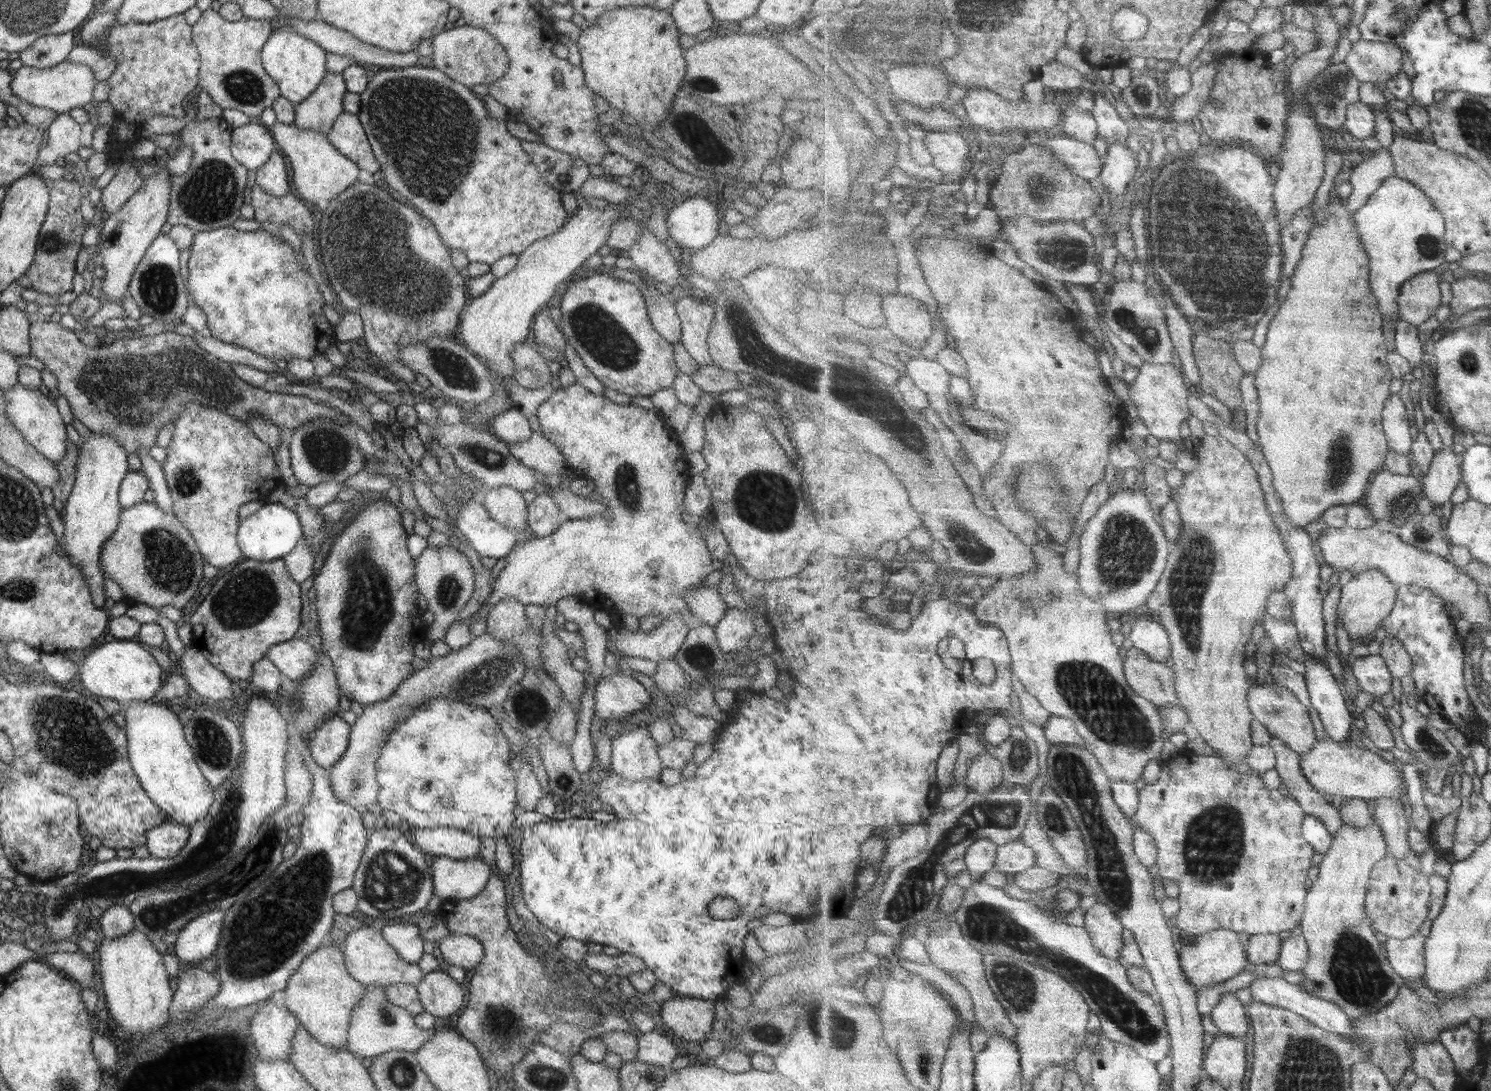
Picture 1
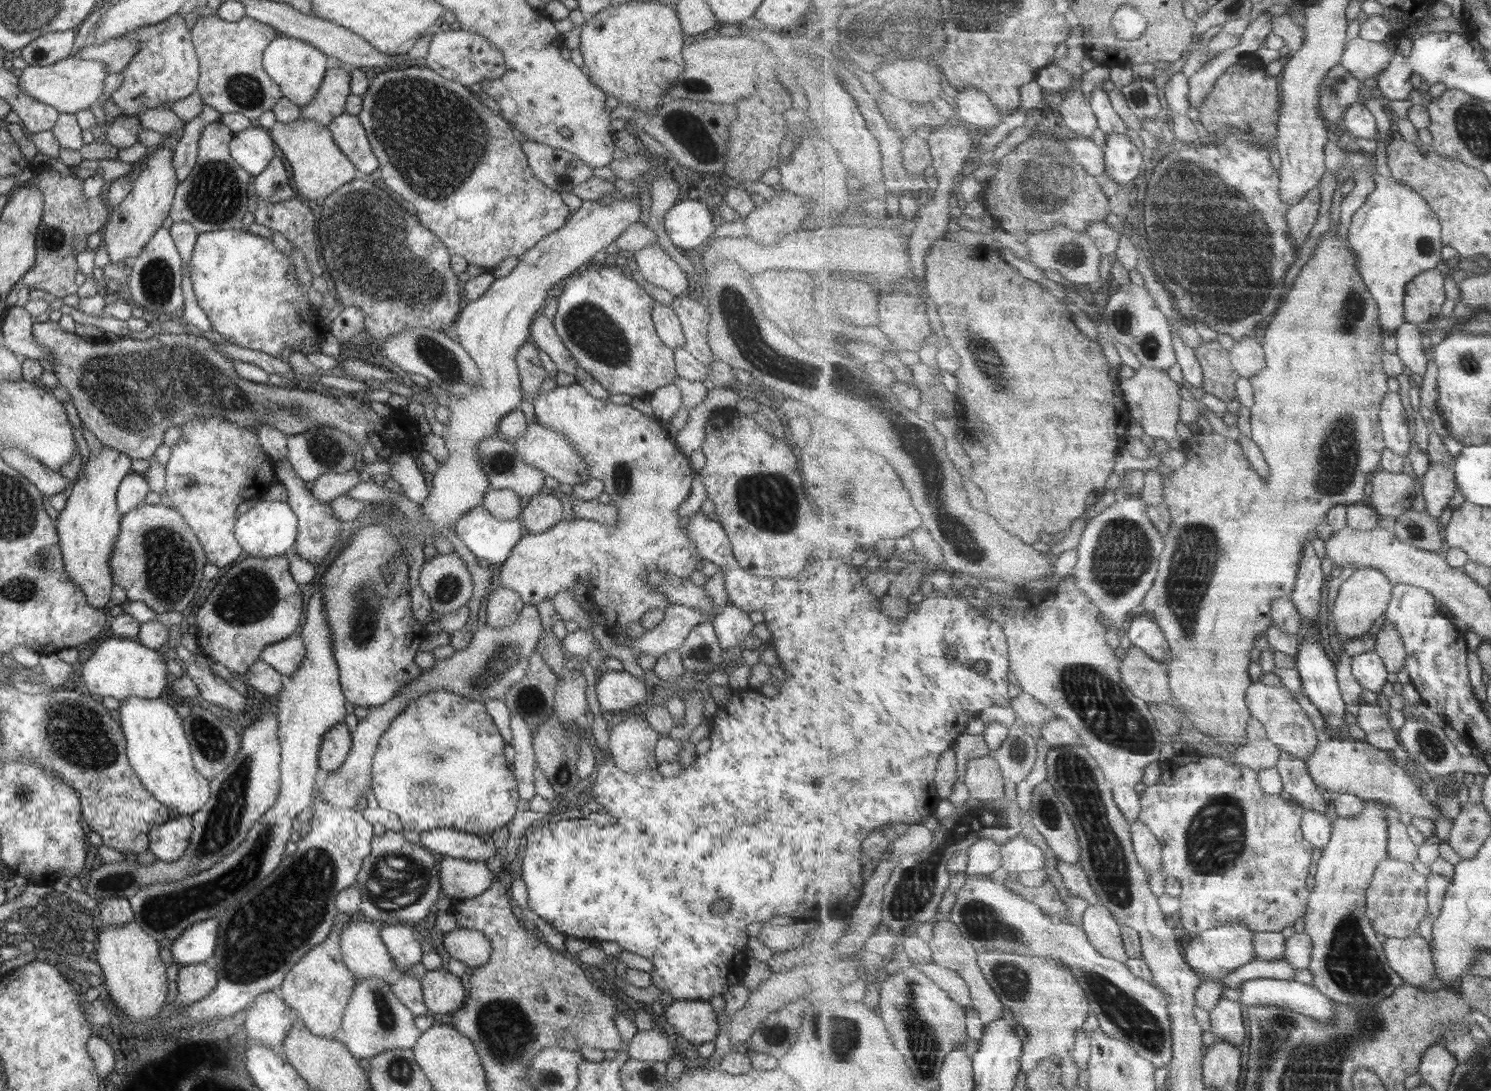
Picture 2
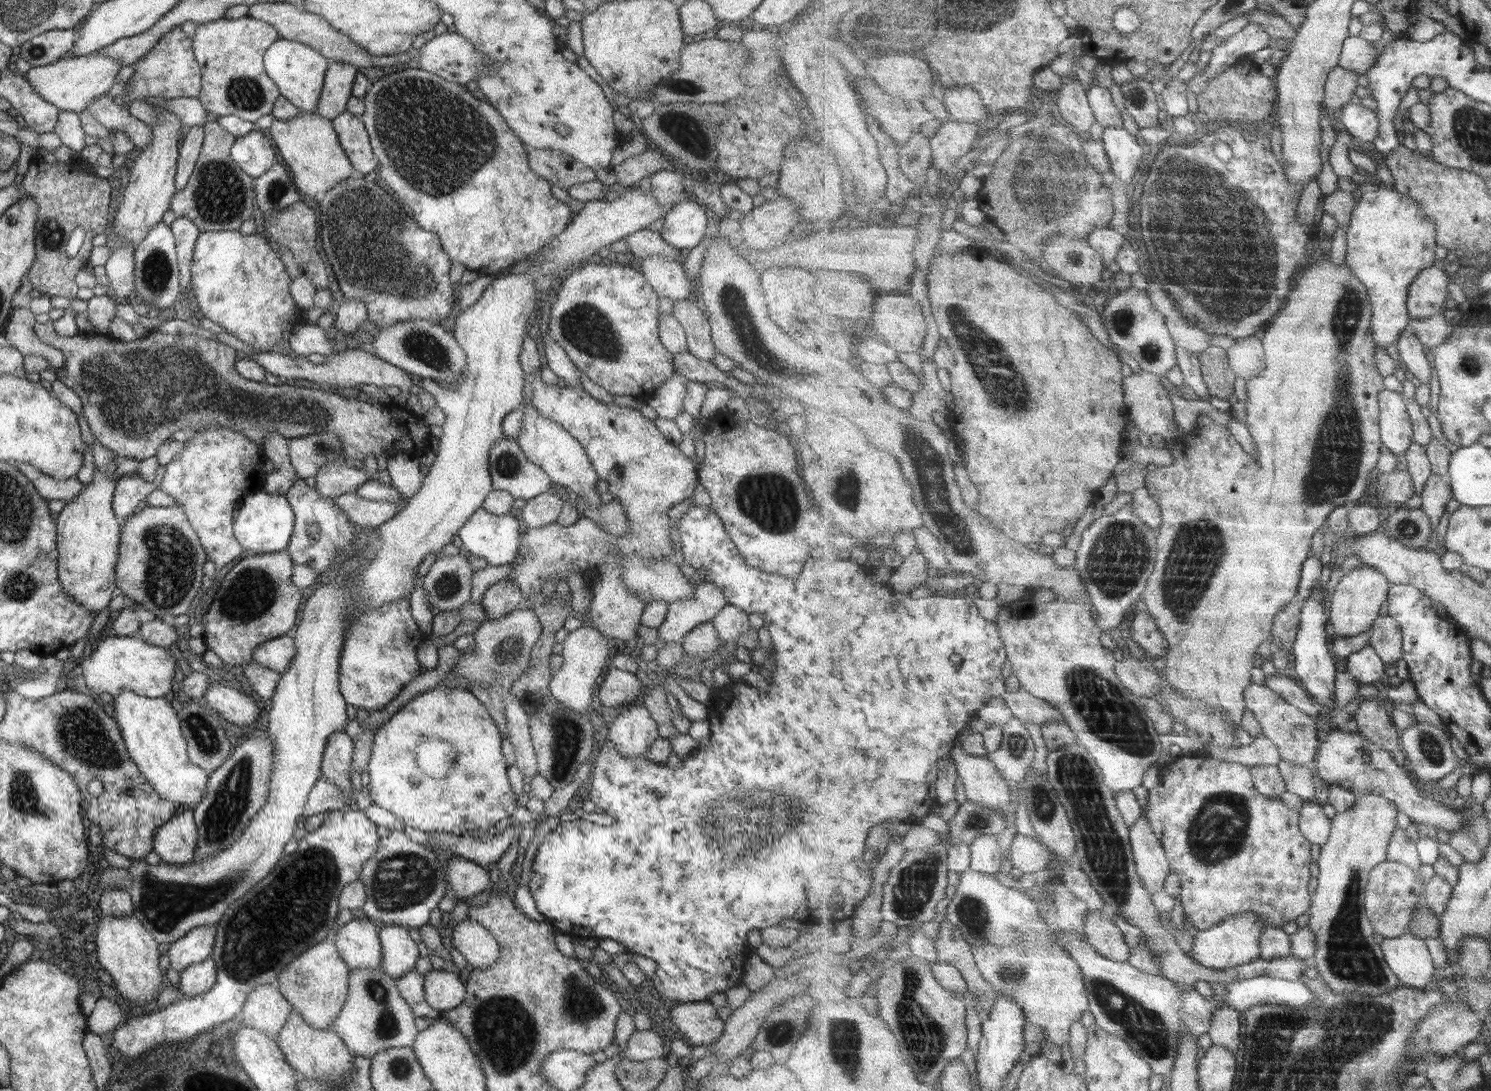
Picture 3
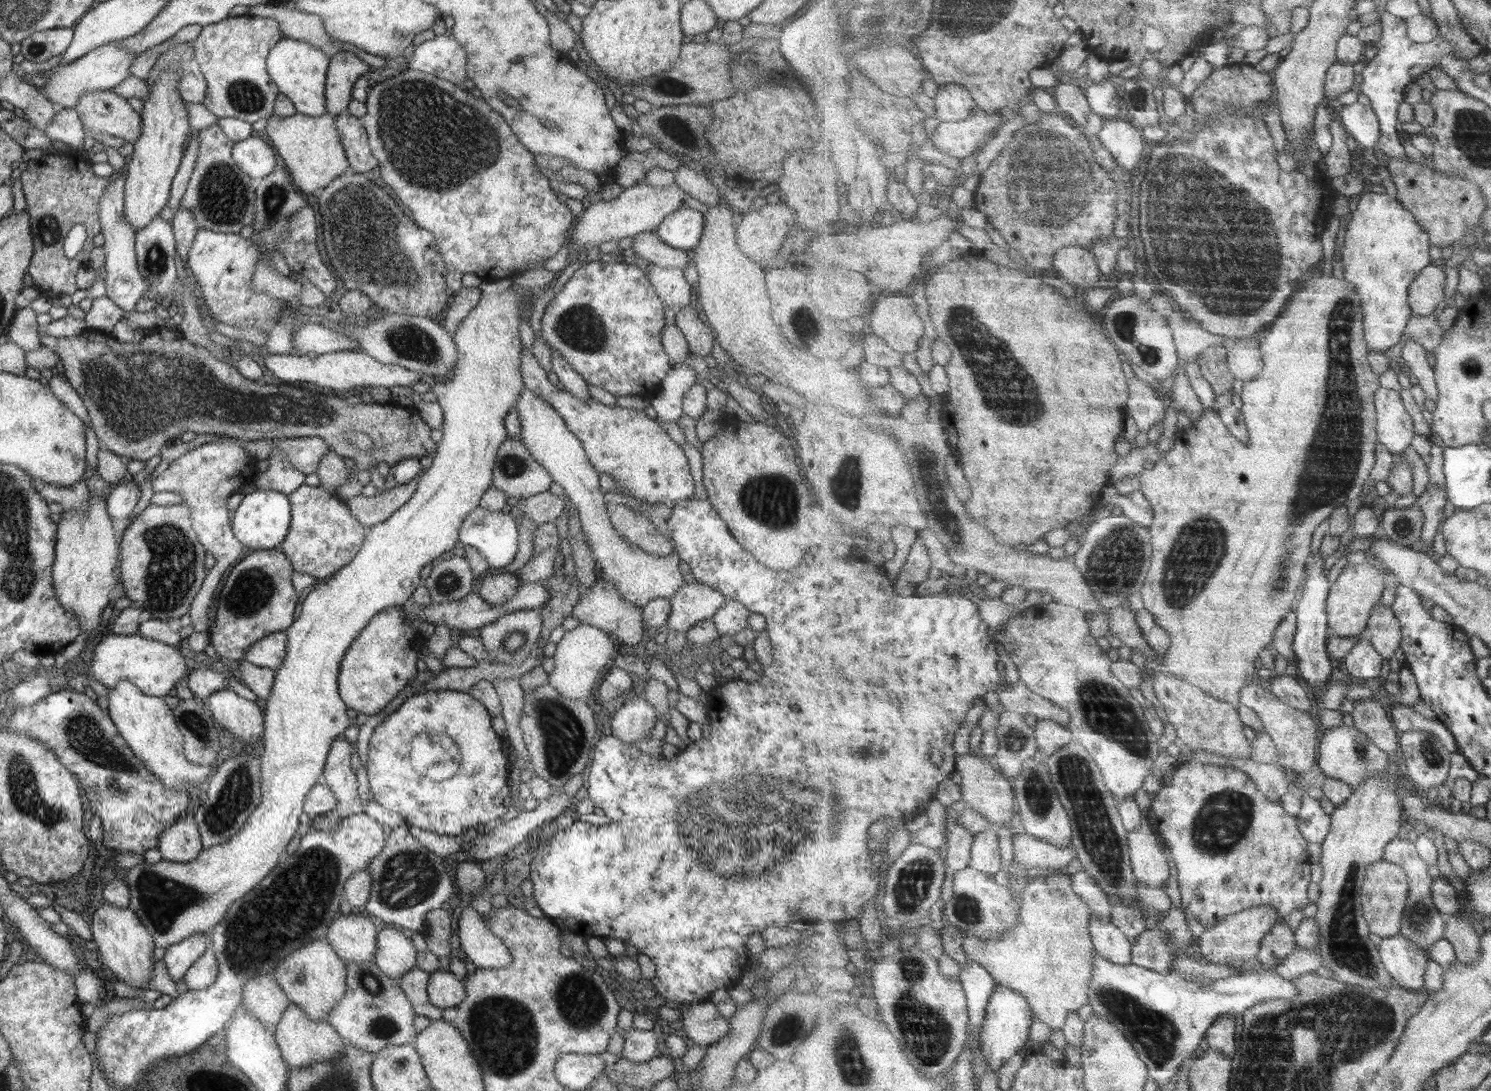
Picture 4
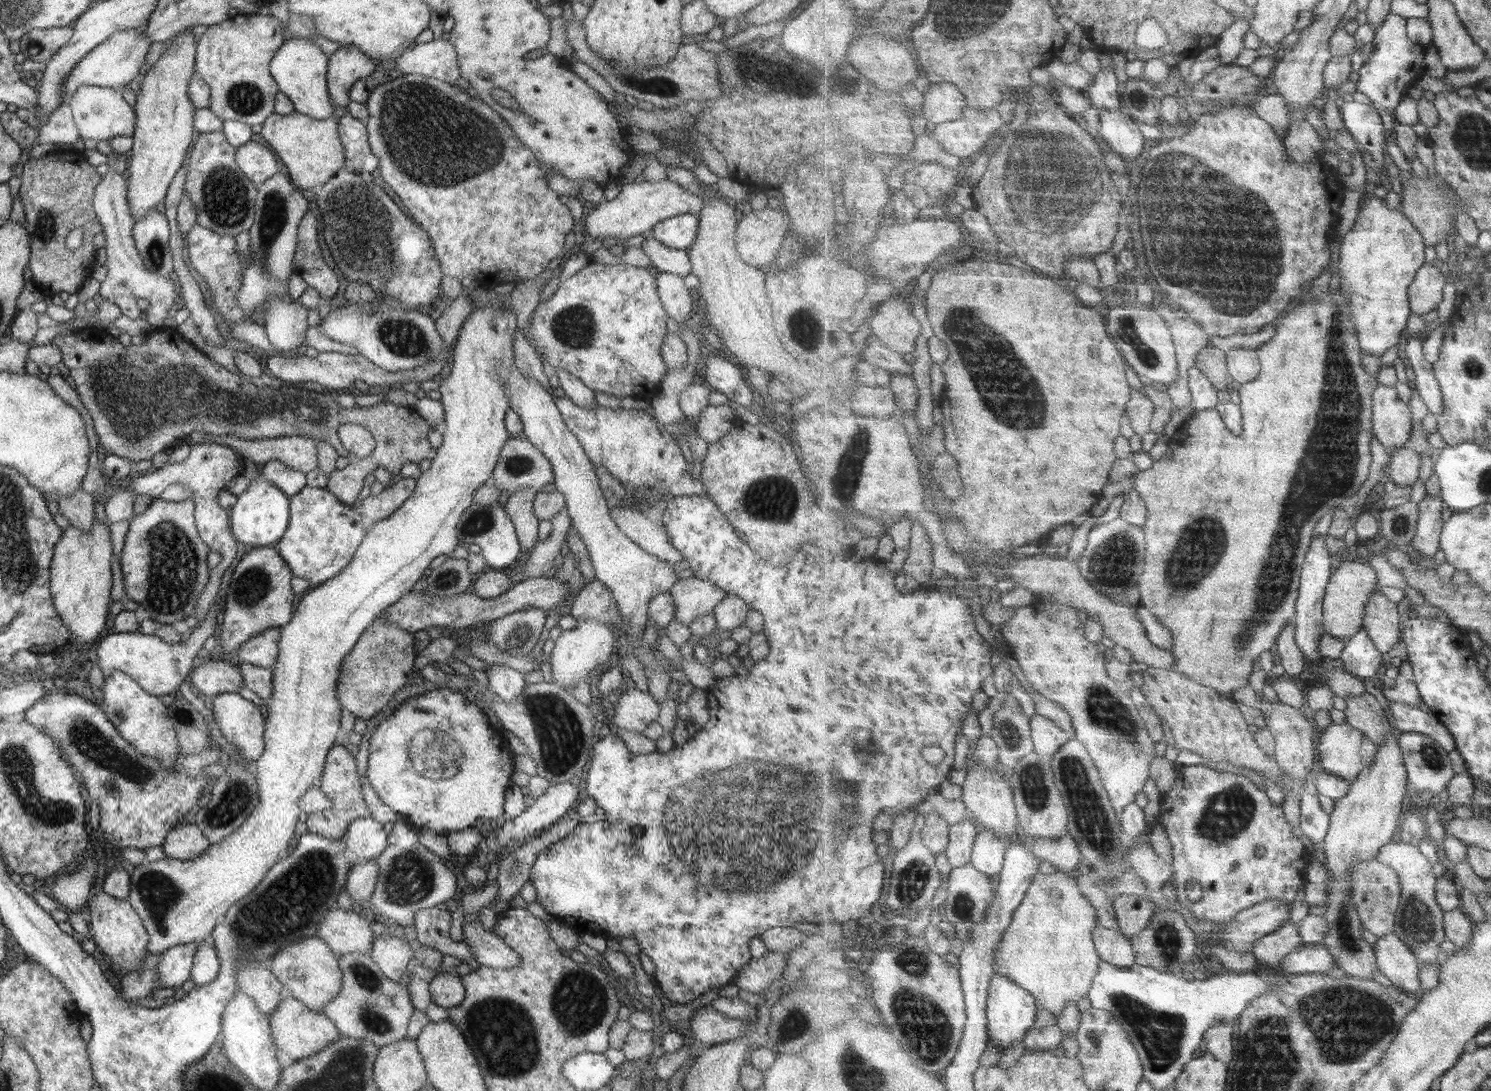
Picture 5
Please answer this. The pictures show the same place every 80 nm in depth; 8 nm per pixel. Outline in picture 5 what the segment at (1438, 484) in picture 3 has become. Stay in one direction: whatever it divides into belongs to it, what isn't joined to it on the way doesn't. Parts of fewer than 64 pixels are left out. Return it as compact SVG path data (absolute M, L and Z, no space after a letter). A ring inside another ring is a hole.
M1427 496L1419 506L1419 522L1416 537L1413 539L1412 548L1417 550L1417 555L1424 558L1437 554L1442 548L1440 538L1445 522L1443 521L1443 508L1445 504L1441 497Z

